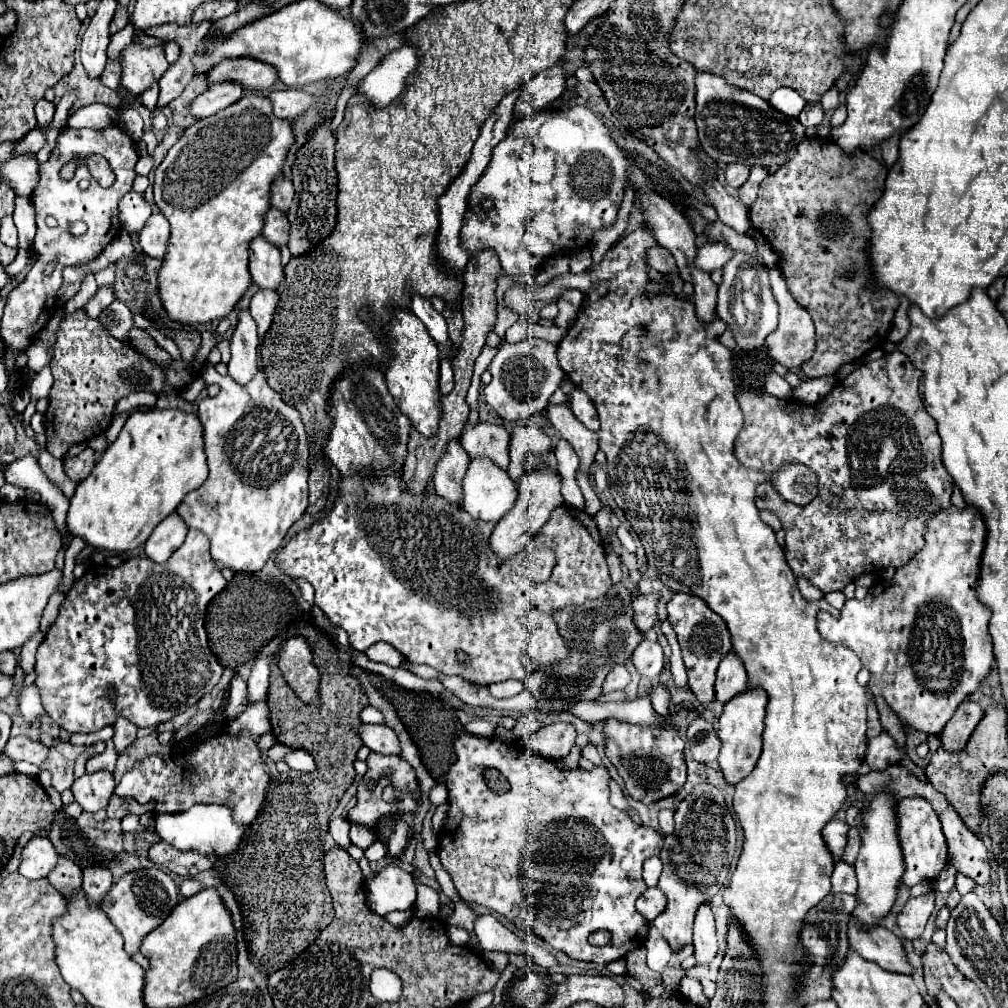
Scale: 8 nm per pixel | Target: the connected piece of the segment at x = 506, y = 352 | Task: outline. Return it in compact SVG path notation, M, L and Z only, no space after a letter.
M544 339L504 343L488 365L488 371L492 373L492 383L484 389L484 397L504 421L520 421L526 419L526 415L542 411L548 405L546 399L550 399L564 377L556 359L556 345Z

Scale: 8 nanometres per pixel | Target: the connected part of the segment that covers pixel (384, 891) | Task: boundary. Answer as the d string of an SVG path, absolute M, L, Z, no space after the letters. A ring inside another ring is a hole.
M396 865L382 867L366 881L366 905L378 915L412 909L414 899L416 885L412 875Z

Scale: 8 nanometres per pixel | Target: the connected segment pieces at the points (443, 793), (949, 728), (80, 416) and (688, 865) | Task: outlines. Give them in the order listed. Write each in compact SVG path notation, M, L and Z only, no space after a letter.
M436 783L432 789L430 789L430 803L432 805L442 805L442 803L446 803L446 799L448 799L448 789L446 789L446 785L442 785L442 783Z
M964 701L942 729L942 735L940 735L942 747L950 753L962 751L968 743L968 737L976 729L976 723L980 723L982 717L984 717L984 713L982 713L982 707L978 703Z
M84 309L68 315L56 329L56 355L52 361L54 385L50 391L50 405L44 413L44 427L48 435L48 453L56 459L62 459L70 445L86 443L92 437L104 433L112 423L114 407L118 399L134 391L150 391L160 395L164 385L172 385L176 391L184 391L192 379L198 375L192 367L192 359L200 347L200 333L186 329L174 333L160 329L164 335L172 337L182 353L182 359L172 361L170 369L162 371L148 357L134 351L132 347L110 339L100 327L100 323L86 315Z
M700 781L694 785L694 789L678 803L676 807L676 829L672 835L664 837L664 847L660 851L660 859L662 859L662 875L658 879L658 887L662 889L662 893L666 895L666 909L654 919L654 927L668 939L670 947L674 951L680 951L682 945L692 941L692 923L694 923L694 913L698 909L700 903L708 903L726 883L728 883L728 875L730 875L730 863L736 855L736 823L730 815L730 807L726 805L724 793L720 789L722 785L712 781Z

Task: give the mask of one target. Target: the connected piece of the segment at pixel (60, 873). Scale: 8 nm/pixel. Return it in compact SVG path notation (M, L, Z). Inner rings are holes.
M58 857L56 867L47 878L58 891L62 891L64 897L70 897L82 885L82 869L74 861L66 857Z

